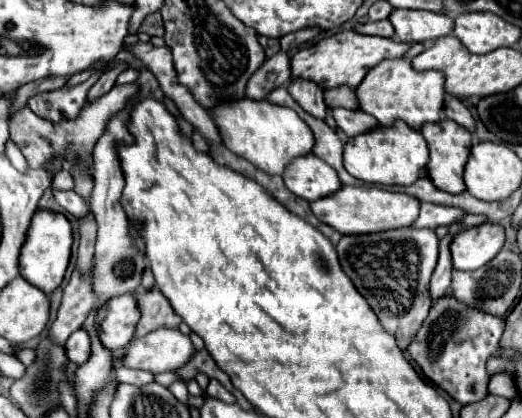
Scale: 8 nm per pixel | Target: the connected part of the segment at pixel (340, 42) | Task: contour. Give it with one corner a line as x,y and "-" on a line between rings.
339,31
327,39
321,39
319,43
311,45
311,47
303,47
299,49
293,59
291,59
291,71
293,77
305,77
305,79
315,79
315,83
319,83
321,89
329,89
329,87
337,87
337,85
349,85
349,87
357,87
367,71
371,67
375,67
377,63
385,61
385,59
397,59
397,57
405,57
405,53
409,51
411,43
399,43
397,39
387,39
387,37
371,37
371,35
359,35
355,31

